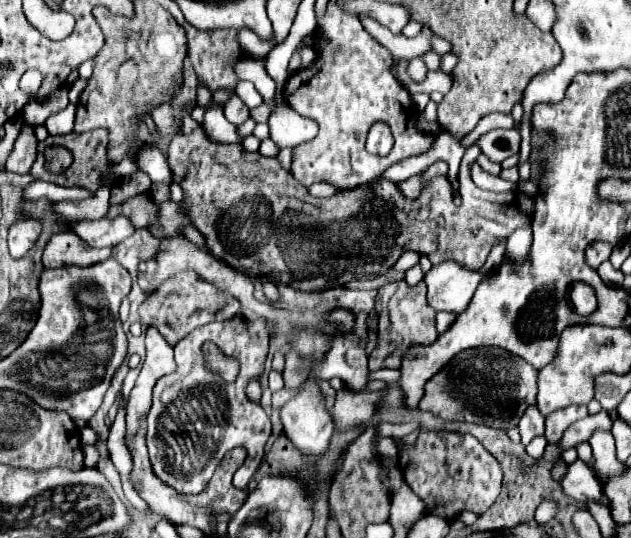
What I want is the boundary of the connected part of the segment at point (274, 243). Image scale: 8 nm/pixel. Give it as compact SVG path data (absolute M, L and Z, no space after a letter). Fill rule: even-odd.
M191 115L183 119L183 133L169 145L171 169L187 169L187 175L179 179L179 185L185 191L183 207L191 213L193 225L205 235L211 255L247 275L265 275L277 283L285 281L295 287L299 285L301 291L309 293L341 287L351 279L371 279L371 275L387 273L409 249L427 253L433 265L455 259L461 263L467 261L465 267L469 269L481 269L491 247L498 242L506 242L517 226L497 222L499 197L495 193L481 191L471 181L471 165L479 155L479 145L471 145L463 155L459 169L460 206L453 204L449 179L445 175L437 175L416 199L407 199L397 183L381 179L371 185L339 191L335 197L325 201L325 207L317 207L311 205L315 197L311 197L307 189L295 181L291 171L281 167L277 157L267 159L259 151L249 153L239 143L217 143L209 139L203 125Z

